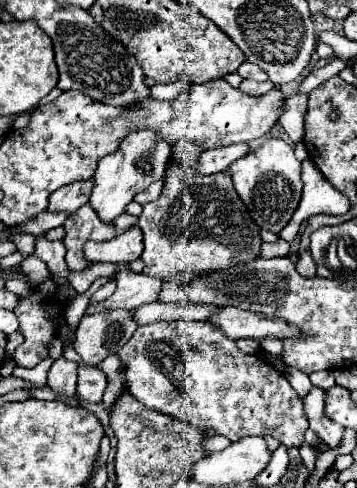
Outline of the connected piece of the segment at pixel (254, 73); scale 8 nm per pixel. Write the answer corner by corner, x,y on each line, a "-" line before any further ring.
245,61
245,63
237,69
237,73
239,73
243,79
255,79
255,81
265,81
265,79
269,79
267,73
261,71
261,69
259,69
255,63
251,63
251,61

